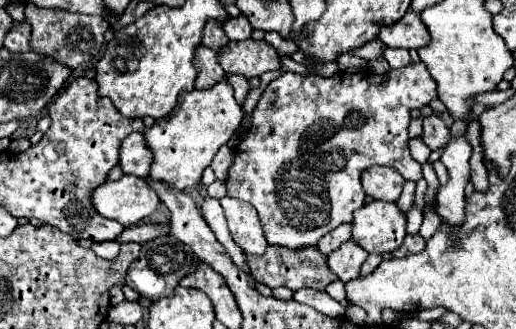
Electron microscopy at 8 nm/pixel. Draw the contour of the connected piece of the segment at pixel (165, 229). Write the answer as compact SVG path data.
M158 223L158 225L134 225L124 229L124 233L116 239L118 243L126 243L126 241L136 241L136 243L146 243L152 241L154 237L160 235L168 235L170 233L170 225L168 223Z

